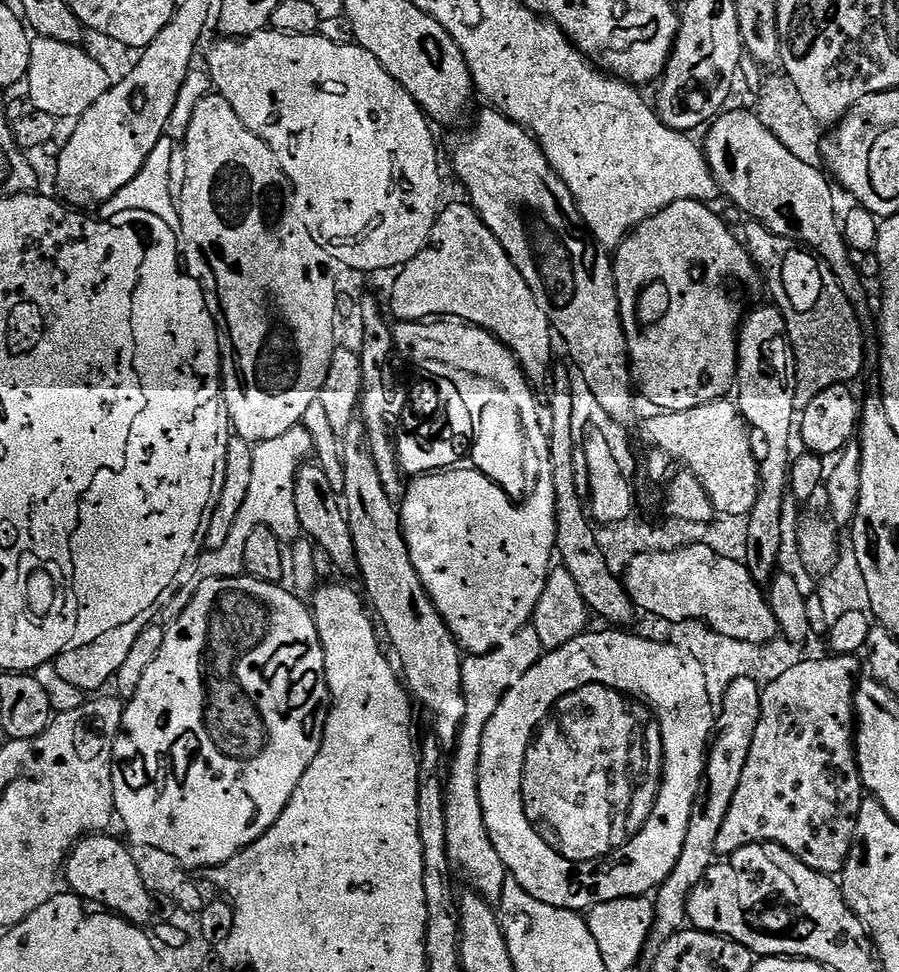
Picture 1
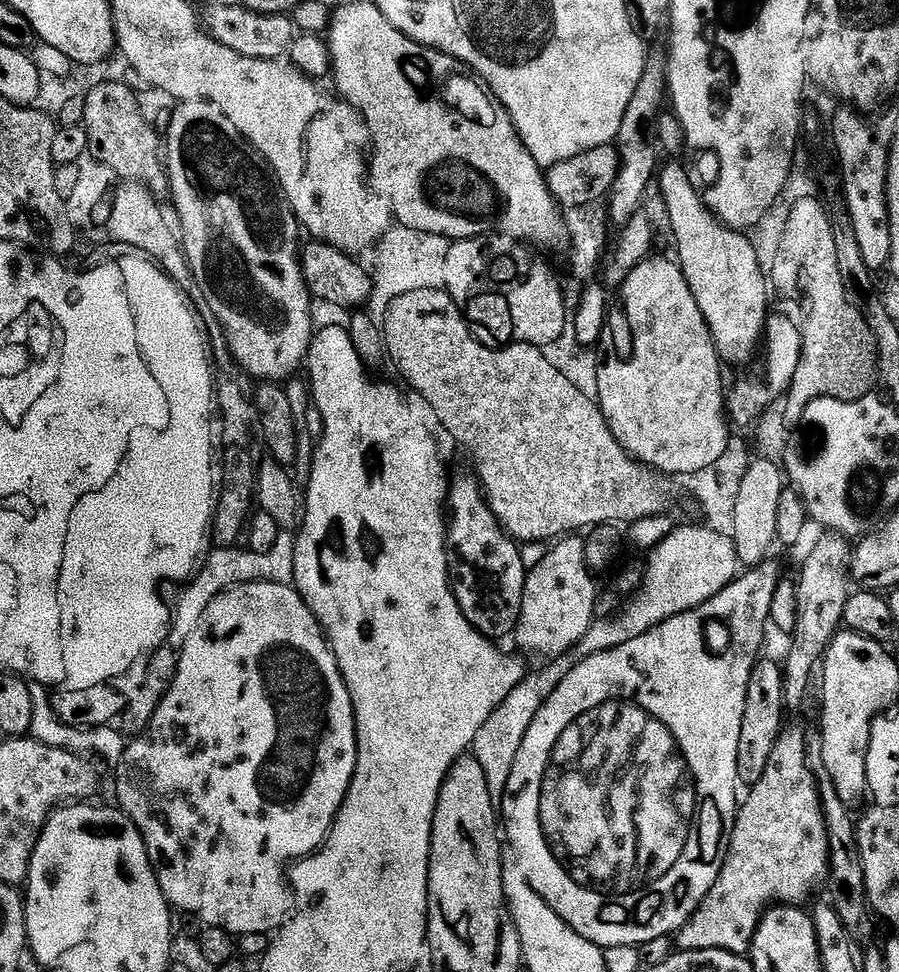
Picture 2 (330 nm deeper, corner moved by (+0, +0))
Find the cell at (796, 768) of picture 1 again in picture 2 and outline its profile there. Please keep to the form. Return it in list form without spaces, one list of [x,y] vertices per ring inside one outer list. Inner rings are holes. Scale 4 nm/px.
[[[785,727],[776,737],[776,744],[772,747],[763,774],[755,777],[756,785],[753,786],[752,793],[745,800],[743,797],[731,821],[730,831],[726,836],[726,851],[712,889],[696,907],[696,913],[689,918],[688,923],[679,929],[681,949],[721,948],[747,953],[752,947],[752,936],[756,933],[760,917],[769,905],[773,902],[784,906],[799,905],[804,902],[800,900],[806,899],[815,890],[816,883],[829,875],[828,832],[824,829],[824,811],[820,809],[818,780],[815,775],[812,777],[812,772],[808,769],[808,759],[803,730]]]

